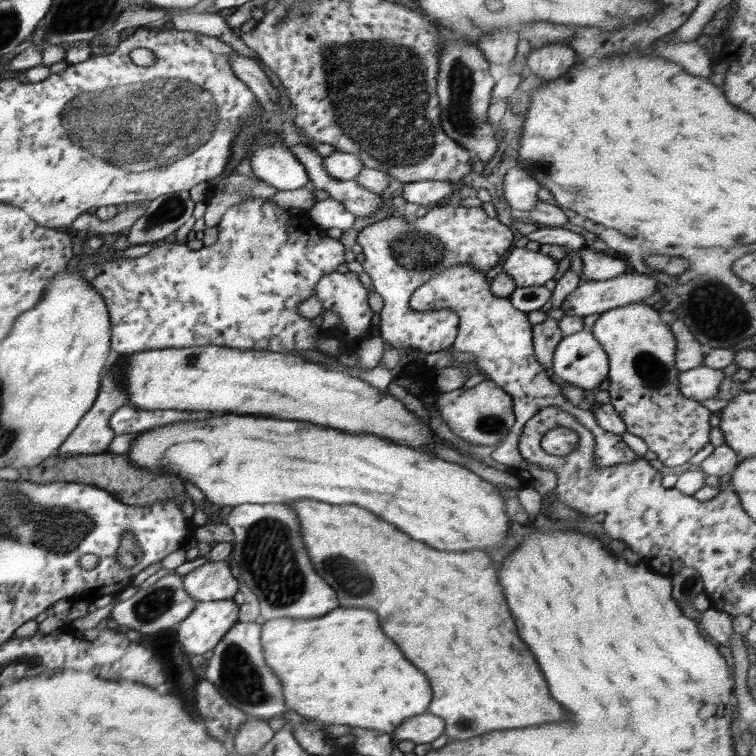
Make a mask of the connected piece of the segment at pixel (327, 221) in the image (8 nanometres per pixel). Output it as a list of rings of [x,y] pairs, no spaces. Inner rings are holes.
[[[328,197],[325,200],[319,200],[307,212],[308,218],[318,227],[324,230],[330,228],[340,228],[344,230],[351,227],[356,217],[352,212],[348,212],[338,200]]]

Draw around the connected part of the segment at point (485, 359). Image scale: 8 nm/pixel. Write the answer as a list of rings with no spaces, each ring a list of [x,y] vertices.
[[[454,265],[418,287],[410,297],[410,308],[415,311],[437,311],[450,308],[459,316],[460,326],[453,347],[462,353],[472,353],[476,356],[476,365],[488,374],[504,392],[512,398],[515,423],[509,433],[501,440],[498,447],[491,453],[496,462],[505,465],[516,475],[526,488],[536,489],[541,496],[540,513],[560,521],[576,522],[577,518],[585,516],[568,504],[563,504],[556,497],[557,476],[554,470],[541,468],[526,461],[518,451],[518,440],[524,425],[544,408],[554,407],[562,412],[572,414],[582,426],[585,426],[594,436],[594,465],[596,469],[609,468],[622,462],[634,462],[640,459],[621,435],[612,434],[598,426],[592,412],[572,405],[562,395],[562,386],[558,386],[534,356],[533,325],[528,321],[528,314],[512,306],[509,298],[494,296],[490,290],[491,284],[486,281],[486,274],[470,265]]]

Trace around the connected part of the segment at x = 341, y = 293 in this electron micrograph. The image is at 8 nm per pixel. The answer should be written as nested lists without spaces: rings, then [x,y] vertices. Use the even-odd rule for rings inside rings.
[[[335,270],[326,276],[322,276],[321,279],[318,279],[318,283],[316,283],[315,295],[322,302],[324,311],[338,314],[340,320],[339,327],[342,331],[341,342],[345,346],[345,352],[343,354],[358,353],[360,344],[365,340],[366,334],[369,334],[370,324],[372,322],[371,318],[375,312],[368,305],[368,293],[368,290],[360,282],[358,273],[350,271],[340,273]]]

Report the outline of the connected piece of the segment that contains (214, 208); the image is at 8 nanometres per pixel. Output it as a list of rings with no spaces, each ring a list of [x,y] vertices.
[[[240,173],[220,177],[209,187],[207,208],[202,220],[205,228],[217,226],[230,207],[244,201],[246,197],[270,198],[279,190],[274,185],[260,179],[250,178]]]

